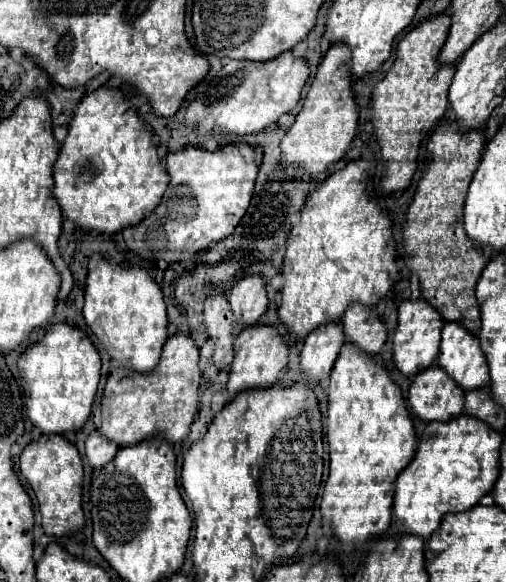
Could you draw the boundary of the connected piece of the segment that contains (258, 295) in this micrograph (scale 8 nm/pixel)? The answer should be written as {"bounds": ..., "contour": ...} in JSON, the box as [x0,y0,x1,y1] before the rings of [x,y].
{"bounds":[229,275,269,327],"contour":[[[249,275],[243,281],[239,281],[229,291],[229,303],[231,303],[231,313],[235,315],[237,321],[243,323],[243,327],[251,327],[259,323],[269,303],[261,277]]]}

